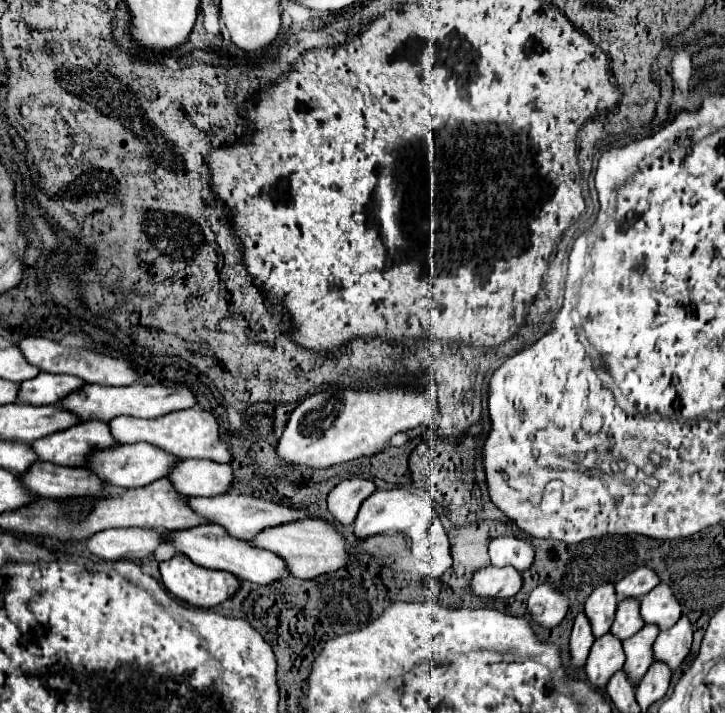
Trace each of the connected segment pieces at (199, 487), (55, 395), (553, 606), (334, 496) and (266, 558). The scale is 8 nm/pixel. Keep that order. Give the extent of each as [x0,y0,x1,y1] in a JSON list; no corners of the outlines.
[[169,459,235,497],[19,373,83,405],[527,583,569,627],[327,477,375,525],[167,525,287,585]]

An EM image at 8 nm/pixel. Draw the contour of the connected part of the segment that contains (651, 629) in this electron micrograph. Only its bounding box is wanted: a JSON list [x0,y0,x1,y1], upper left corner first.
[623,623,659,681]

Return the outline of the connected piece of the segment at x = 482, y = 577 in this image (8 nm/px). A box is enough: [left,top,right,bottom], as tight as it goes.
[471,567,523,599]

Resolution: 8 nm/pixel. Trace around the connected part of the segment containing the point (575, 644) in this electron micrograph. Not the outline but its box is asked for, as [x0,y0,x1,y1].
[571,613,595,667]

